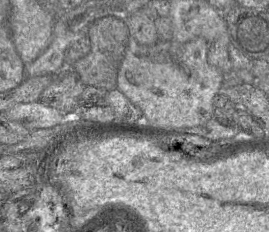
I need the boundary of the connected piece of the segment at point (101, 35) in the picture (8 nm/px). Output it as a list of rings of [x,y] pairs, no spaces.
[[[113,16],[99,18],[89,25],[87,37],[90,41],[90,52],[75,62],[72,69],[79,75],[85,86],[94,86],[106,91],[116,89],[118,70],[129,42],[126,20]]]

